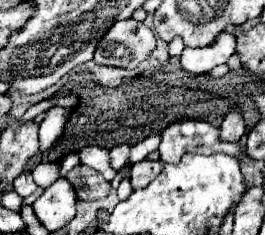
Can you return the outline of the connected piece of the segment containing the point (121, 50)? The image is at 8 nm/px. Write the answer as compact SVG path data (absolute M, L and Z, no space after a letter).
M132 18L116 22L100 40L94 62L102 66L136 68L156 46L150 28Z

